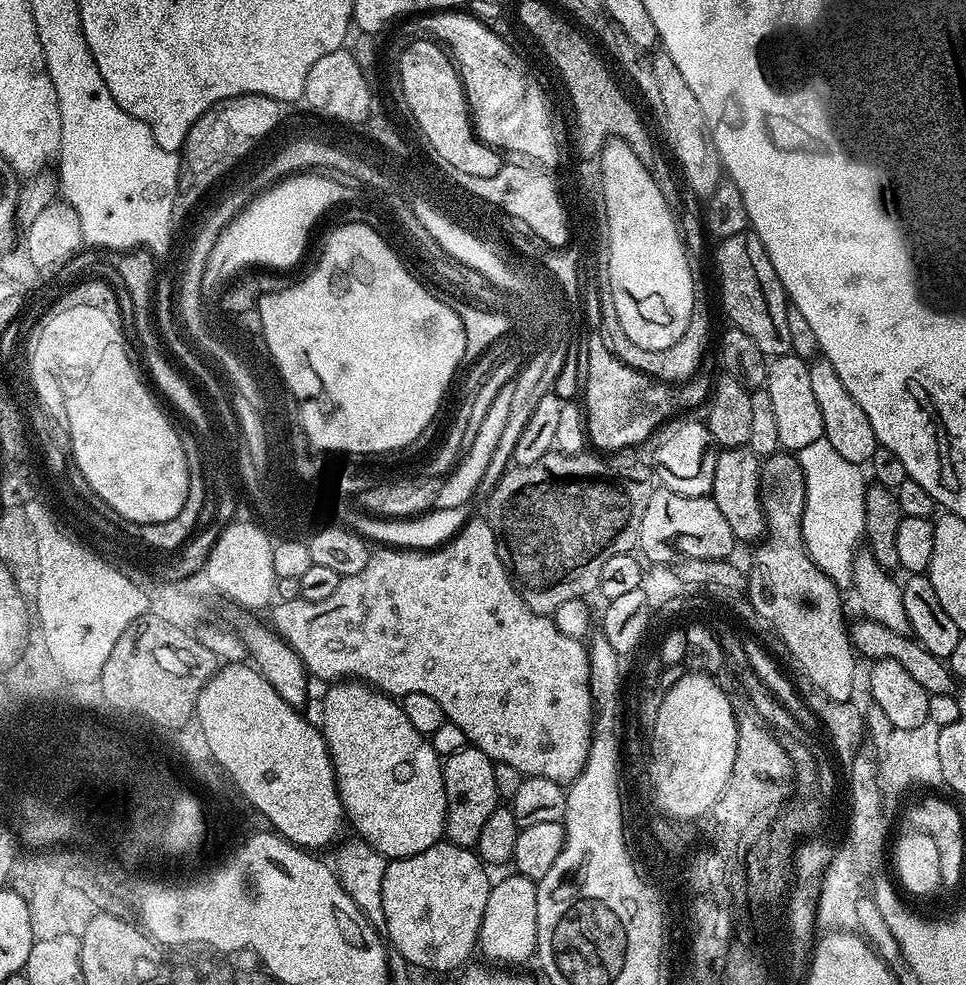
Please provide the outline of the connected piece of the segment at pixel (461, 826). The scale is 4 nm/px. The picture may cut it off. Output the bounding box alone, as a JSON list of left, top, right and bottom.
[443,747,501,849]

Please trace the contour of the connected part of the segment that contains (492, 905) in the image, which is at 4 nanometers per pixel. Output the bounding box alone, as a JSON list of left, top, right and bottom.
[478,874,538,966]

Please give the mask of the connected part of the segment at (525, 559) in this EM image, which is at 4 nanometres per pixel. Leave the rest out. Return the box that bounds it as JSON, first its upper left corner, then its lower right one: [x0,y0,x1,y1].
[496,479,624,614]

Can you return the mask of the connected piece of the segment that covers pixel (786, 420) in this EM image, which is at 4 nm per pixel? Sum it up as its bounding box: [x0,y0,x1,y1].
[766,355,824,454]

